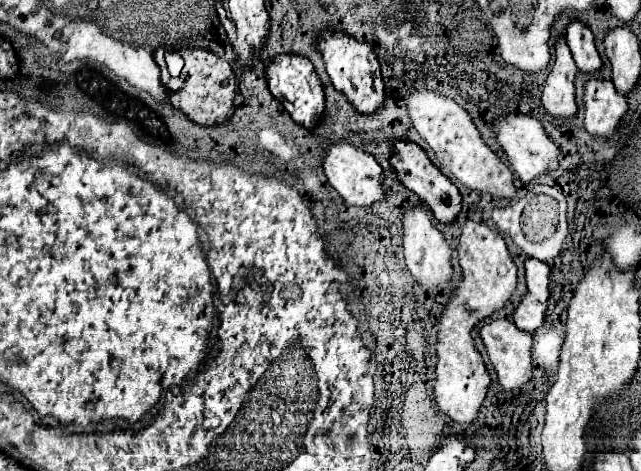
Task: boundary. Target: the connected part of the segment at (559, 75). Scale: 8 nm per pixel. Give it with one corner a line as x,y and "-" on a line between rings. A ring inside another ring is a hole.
557,38
555,64
553,64
549,76
545,78
543,96
541,96
541,102
551,116
567,118
567,116
577,114
575,88
573,88
575,74
577,74
577,66
573,62
571,50
563,38

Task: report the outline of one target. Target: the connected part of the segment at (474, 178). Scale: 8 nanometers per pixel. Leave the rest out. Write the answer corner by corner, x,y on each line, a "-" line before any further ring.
415,90
407,98
407,112
413,128
435,152
441,166
445,166
463,186
479,192
489,192
497,198
515,196
511,170
481,140
481,134
471,122
471,116
455,100
447,96
431,96
431,90

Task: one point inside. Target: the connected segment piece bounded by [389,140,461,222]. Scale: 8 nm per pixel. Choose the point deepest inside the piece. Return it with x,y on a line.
414,170

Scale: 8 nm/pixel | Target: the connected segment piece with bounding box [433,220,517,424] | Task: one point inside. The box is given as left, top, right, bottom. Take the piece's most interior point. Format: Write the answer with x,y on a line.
489,277

